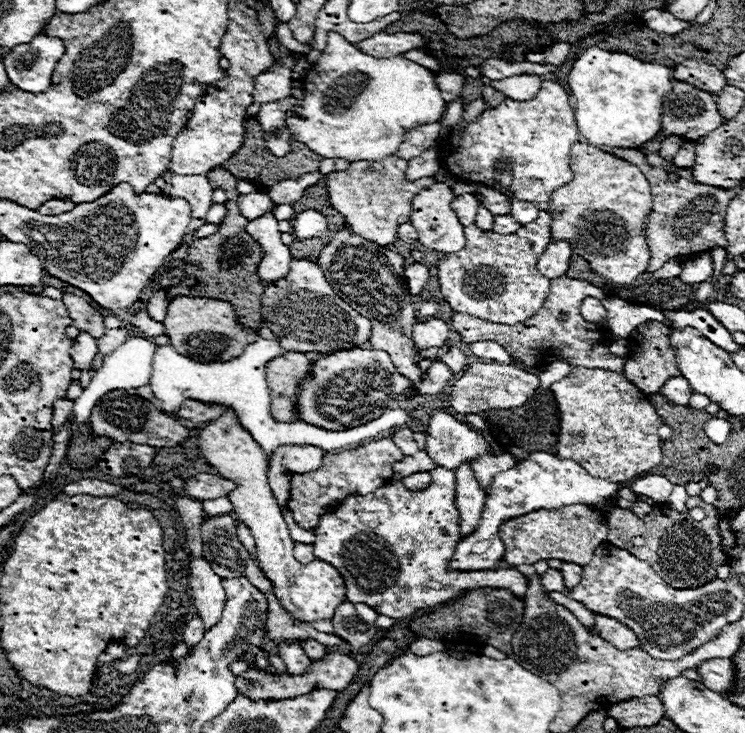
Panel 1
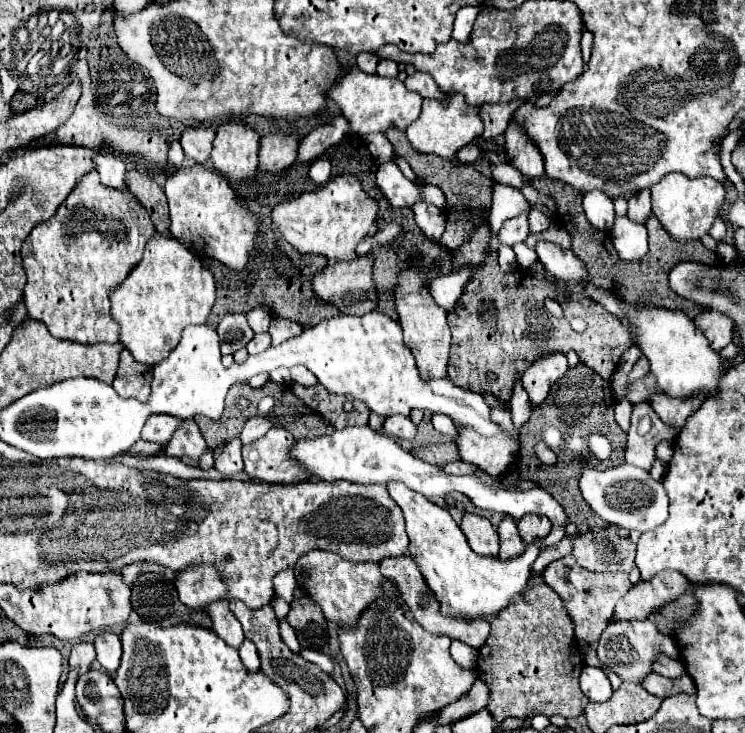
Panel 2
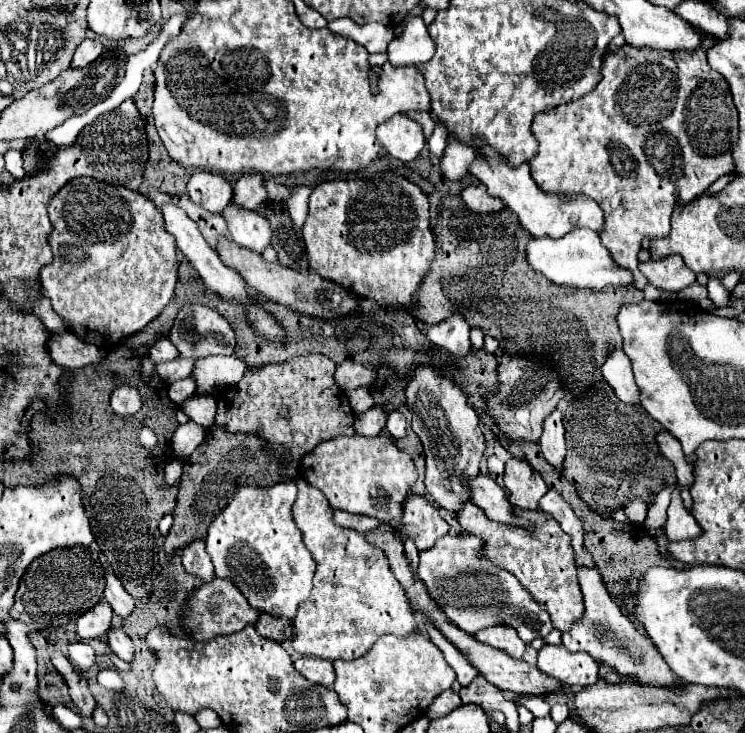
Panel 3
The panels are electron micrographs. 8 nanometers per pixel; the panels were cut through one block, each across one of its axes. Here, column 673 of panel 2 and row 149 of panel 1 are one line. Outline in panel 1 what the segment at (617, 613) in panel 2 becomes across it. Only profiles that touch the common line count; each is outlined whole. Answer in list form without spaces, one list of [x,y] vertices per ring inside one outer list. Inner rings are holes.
[[[576,142],[570,154],[574,180],[554,190],[550,198],[552,240],[570,240],[572,252],[590,262],[592,270],[616,284],[628,284],[646,272],[650,248],[642,234],[644,218],[652,210],[646,176],[626,160],[596,146]]]

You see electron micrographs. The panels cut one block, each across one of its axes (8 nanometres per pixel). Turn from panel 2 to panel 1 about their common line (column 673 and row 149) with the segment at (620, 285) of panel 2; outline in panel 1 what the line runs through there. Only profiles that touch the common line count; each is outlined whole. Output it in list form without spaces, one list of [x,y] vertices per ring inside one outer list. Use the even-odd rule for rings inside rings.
[[[254,137],[245,138],[242,146],[222,164],[224,170],[228,170],[234,178],[242,178],[248,180],[252,184],[260,184],[264,190],[270,190],[272,186],[276,186],[278,182],[286,180],[286,178],[300,178],[308,172],[318,170],[322,158],[318,158],[318,154],[312,154],[306,146],[302,146],[300,142],[292,142],[292,150],[288,156],[282,158],[275,157],[265,147],[263,138],[256,139]]]

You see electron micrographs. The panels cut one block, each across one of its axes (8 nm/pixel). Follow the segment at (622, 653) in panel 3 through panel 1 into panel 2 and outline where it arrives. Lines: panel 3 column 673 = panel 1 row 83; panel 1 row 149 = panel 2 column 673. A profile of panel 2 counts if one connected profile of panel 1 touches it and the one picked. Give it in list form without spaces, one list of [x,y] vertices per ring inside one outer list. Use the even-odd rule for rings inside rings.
[[[632,620],[632,622],[610,622],[606,630],[602,632],[596,648],[598,660],[614,674],[618,674],[624,682],[642,684],[642,680],[650,674],[650,666],[654,666],[658,654],[664,654],[668,658],[678,658],[678,646],[676,642],[662,634],[654,620]]]

